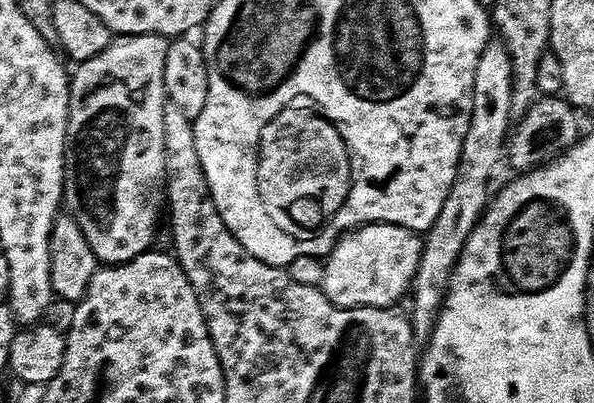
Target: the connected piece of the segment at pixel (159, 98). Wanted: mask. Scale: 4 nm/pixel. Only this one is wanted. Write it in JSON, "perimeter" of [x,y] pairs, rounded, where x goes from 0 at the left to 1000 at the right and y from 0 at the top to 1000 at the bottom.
{"perimeter":[[[194,84],[187,94],[185,107],[175,122],[168,122],[168,132],[162,132],[162,141],[148,141],[148,151],[130,159],[123,169],[118,186],[118,278],[114,280],[114,320],[111,323],[111,407],[108,409],[108,459],[104,462],[104,499],[108,506],[109,531],[121,536],[128,548],[128,558],[135,563],[135,578],[141,578],[141,598],[148,598],[148,608],[155,618],[155,628],[163,638],[167,655],[190,658],[195,653],[214,653],[222,638],[229,638],[236,628],[254,620],[261,610],[259,581],[266,573],[266,521],[274,521],[276,494],[259,462],[274,452],[279,432],[279,382],[276,380],[276,270],[281,263],[283,248],[279,241],[279,223],[276,221],[276,141],[283,141],[283,112],[286,97],[276,87],[200,87]]]}

